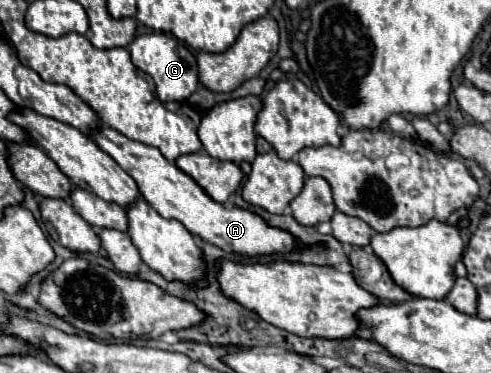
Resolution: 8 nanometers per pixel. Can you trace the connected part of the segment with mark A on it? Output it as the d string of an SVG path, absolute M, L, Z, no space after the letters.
M106 124L92 130L90 138L96 142L100 150L110 154L126 174L134 178L140 196L146 202L150 202L156 208L156 212L160 212L164 218L174 218L182 222L188 228L188 232L200 236L210 244L216 244L224 252L256 256L256 254L272 254L272 252L290 252L296 248L292 234L268 226L260 216L248 210L224 208L222 204L208 198L208 194L188 174L176 168L174 162L166 160L158 148L130 140Z

